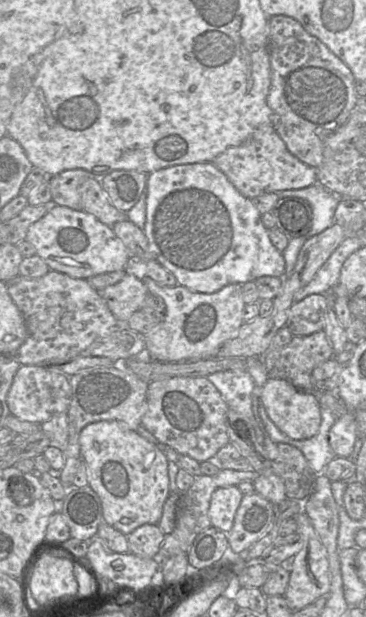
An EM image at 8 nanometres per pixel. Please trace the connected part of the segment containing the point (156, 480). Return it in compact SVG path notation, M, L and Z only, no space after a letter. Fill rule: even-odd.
M116 421L88 424L79 438L81 459L87 465L88 486L98 495L103 522L128 536L145 524L158 524L170 495L165 453L136 431Z

